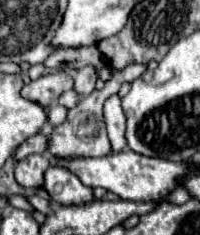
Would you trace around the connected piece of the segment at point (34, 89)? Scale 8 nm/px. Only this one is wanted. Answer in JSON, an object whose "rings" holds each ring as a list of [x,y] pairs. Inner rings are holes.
{"rings":[[[59,70],[59,72],[53,72],[53,74],[47,74],[47,76],[41,76],[33,82],[29,82],[27,86],[23,86],[23,98],[43,106],[43,108],[49,108],[49,104],[53,100],[57,100],[63,92],[71,90],[73,88],[73,76],[69,74],[69,70]]]}

